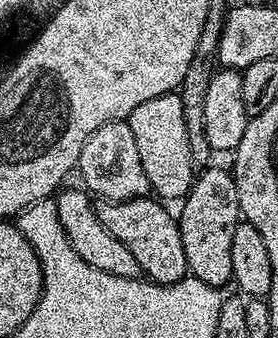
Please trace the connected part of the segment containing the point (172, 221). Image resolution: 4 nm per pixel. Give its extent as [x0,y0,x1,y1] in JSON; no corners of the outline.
[98,196,188,285]

